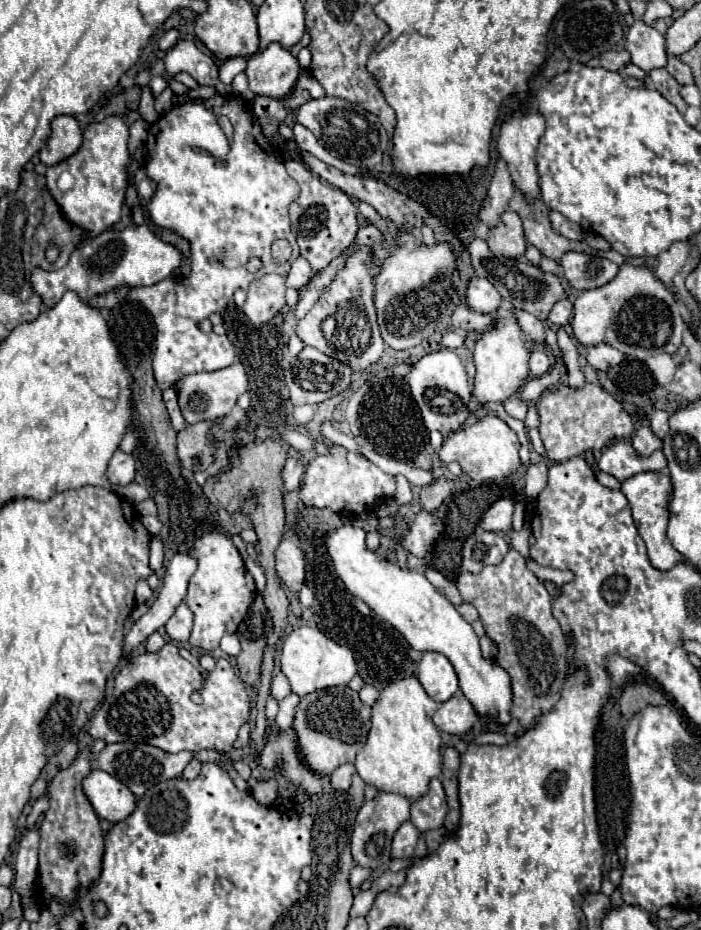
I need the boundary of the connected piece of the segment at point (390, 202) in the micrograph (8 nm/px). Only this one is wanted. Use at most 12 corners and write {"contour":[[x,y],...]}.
{"contour":[[309,152],[303,162],[319,178],[369,202],[397,228],[427,222],[437,240],[451,240],[445,226],[421,204],[381,180],[339,172]]}

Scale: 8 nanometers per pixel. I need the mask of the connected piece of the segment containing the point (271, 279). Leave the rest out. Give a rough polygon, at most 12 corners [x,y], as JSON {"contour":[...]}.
{"contour":[[285,278],[253,280],[245,318],[261,326],[285,304]]}

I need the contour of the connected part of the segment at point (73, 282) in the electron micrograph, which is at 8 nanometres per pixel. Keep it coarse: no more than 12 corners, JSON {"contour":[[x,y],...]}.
{"contour":[[145,224],[105,230],[59,270],[33,268],[45,306],[153,286],[181,252]]}

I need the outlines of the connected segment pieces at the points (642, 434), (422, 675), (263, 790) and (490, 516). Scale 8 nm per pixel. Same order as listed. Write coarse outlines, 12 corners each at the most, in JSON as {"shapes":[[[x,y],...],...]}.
{"shapes":[[[649,426],[633,434],[631,444],[643,458],[661,448]],[[423,654],[417,678],[439,704],[459,690],[451,662]],[[263,780],[253,788],[259,804],[271,806],[277,798],[277,782]],[[499,498],[481,520],[487,532],[509,532],[513,502]]]}

